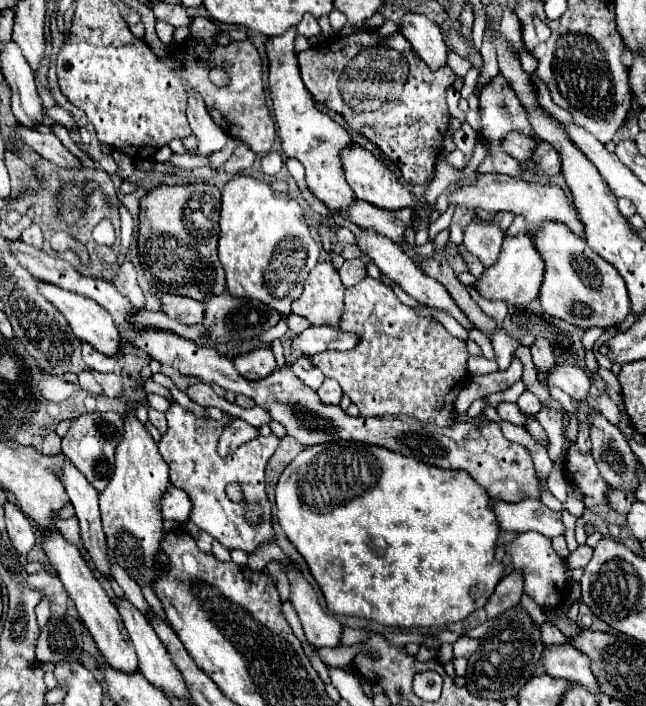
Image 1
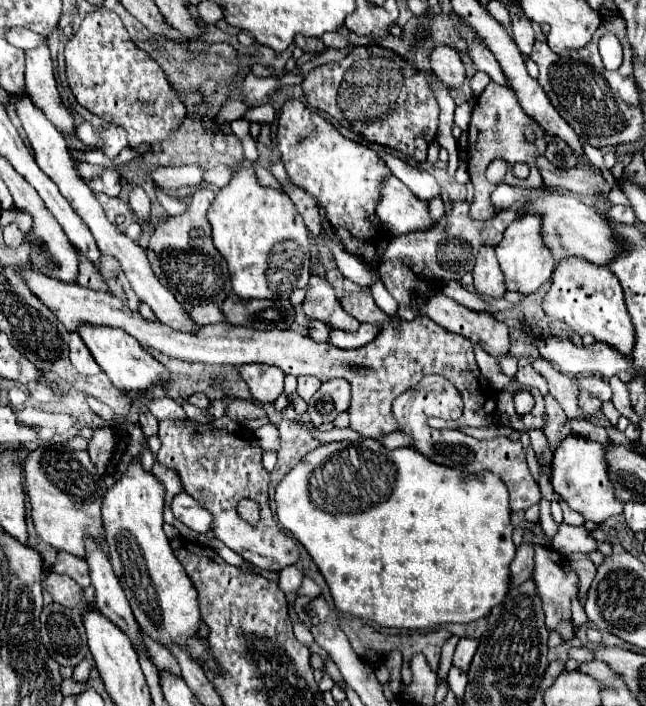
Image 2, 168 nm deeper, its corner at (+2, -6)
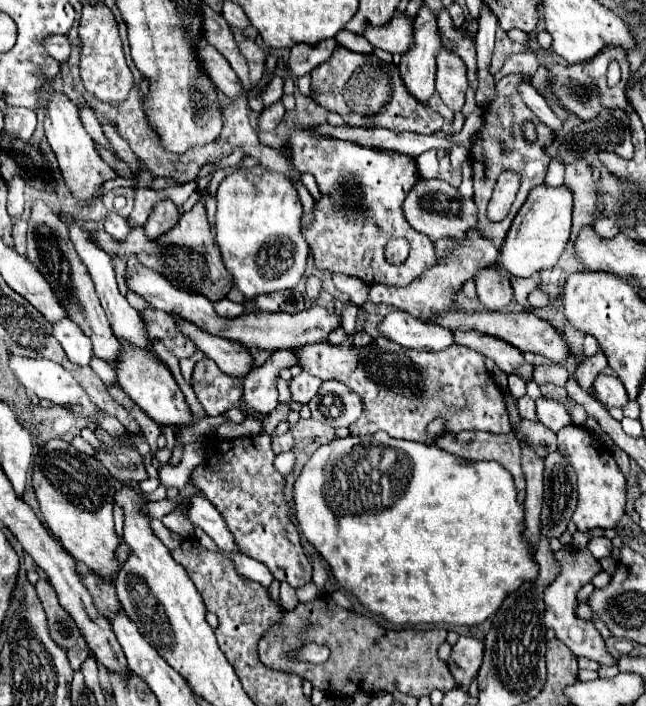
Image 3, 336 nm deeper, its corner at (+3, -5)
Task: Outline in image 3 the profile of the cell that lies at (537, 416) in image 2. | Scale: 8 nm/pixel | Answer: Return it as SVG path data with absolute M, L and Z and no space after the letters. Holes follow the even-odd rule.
M547 398L537 400L537 416L539 422L545 424L551 432L559 432L563 426L571 424L571 414L567 412L567 408L561 402Z

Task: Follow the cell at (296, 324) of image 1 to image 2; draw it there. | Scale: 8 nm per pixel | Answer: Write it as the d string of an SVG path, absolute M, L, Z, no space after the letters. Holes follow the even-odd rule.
M310 321L306 325L306 329L308 329L308 337L314 341L326 341L328 333L330 333L330 327L324 325L322 321Z

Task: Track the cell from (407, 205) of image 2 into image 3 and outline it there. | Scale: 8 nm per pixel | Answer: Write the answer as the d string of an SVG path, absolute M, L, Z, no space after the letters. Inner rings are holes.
M419 180L413 190L405 198L405 218L407 222L421 234L429 236L429 240L437 238L453 238L463 240L465 232L477 228L477 206L473 198L461 198L457 188L443 180Z

